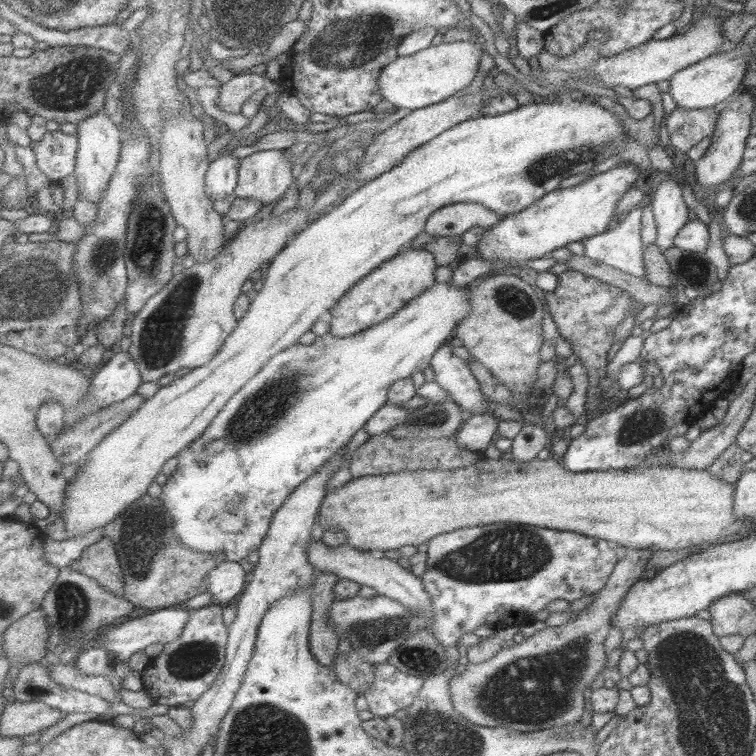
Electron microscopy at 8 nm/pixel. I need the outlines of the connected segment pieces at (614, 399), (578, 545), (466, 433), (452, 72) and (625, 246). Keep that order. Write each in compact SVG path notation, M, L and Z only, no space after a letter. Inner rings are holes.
M565 270L558 275L557 288L553 292L544 292L547 309L555 321L559 335L572 345L572 351L587 370L586 415L603 414L627 400L627 391L619 389L610 398L599 398L604 391L597 387L601 378L607 377L607 350L614 343L614 329L627 315L636 316L643 304L636 302L628 292L598 279L583 275L575 270ZM637 309L637 312L635 312Z
M489 524L489 526L457 529L433 537L427 542L429 556L427 571L422 576L433 599L433 623L429 629L447 648L460 648L461 636L488 624L496 630L507 626L522 626L534 621L533 615L556 598L572 602L599 592L605 585L613 565L617 563L615 546L605 540L568 530L553 530L527 524Z
M477 413L467 419L457 431L459 447L473 451L484 451L495 441L499 430L499 417L493 413Z
M482 40L478 42L441 42L411 56L399 57L383 69L379 77L383 101L393 102L397 108L409 108L414 111L446 101L460 94L463 88L470 89L471 82L479 74L479 60L483 54Z
M642 206L633 208L621 222L612 225L611 230L581 240L583 256L644 279L646 276L642 258L644 247L639 233L641 209Z

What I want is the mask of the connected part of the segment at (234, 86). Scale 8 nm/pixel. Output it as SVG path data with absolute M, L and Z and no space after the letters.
M248 71L235 74L220 89L218 108L228 113L241 113L243 104L257 92L269 88L269 81L261 74Z

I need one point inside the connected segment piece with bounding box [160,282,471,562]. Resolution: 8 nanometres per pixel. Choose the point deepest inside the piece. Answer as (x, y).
(270, 438)

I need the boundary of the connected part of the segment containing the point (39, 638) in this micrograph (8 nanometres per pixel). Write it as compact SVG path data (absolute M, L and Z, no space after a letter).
M43 608L13 622L3 636L3 651L14 665L39 663L47 654L49 621Z

